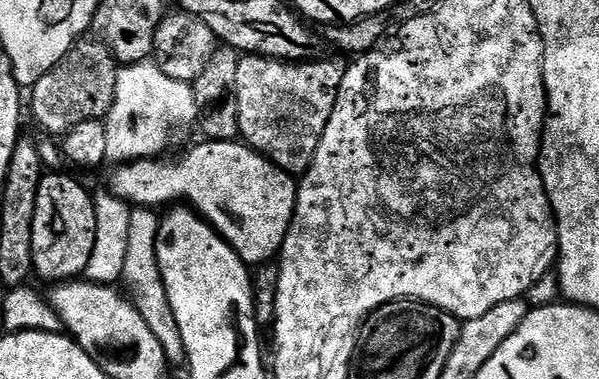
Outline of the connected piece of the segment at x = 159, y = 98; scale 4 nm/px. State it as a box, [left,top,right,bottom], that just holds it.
[105,60,197,163]

